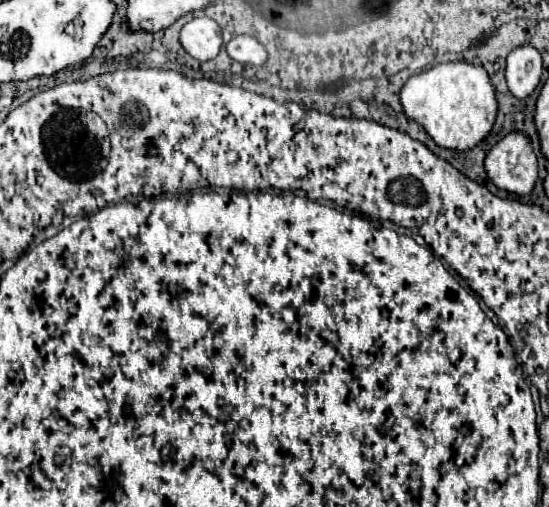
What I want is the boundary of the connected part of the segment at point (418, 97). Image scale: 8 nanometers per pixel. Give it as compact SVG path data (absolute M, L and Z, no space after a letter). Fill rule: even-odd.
M469 62L437 64L411 76L401 90L405 114L419 122L441 148L469 150L485 140L495 124L497 98L495 86L485 68Z

